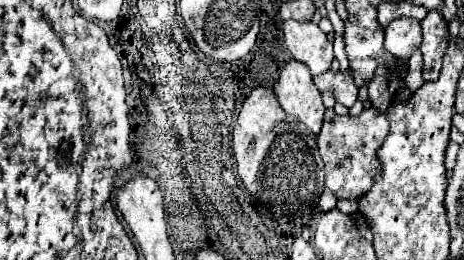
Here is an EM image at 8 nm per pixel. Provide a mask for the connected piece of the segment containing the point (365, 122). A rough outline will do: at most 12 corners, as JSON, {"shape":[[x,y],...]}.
{"shape":[[325,112],[317,148],[325,186],[361,198],[379,172],[387,116]]}

